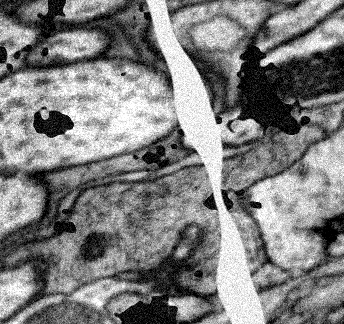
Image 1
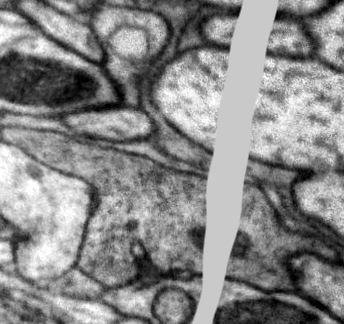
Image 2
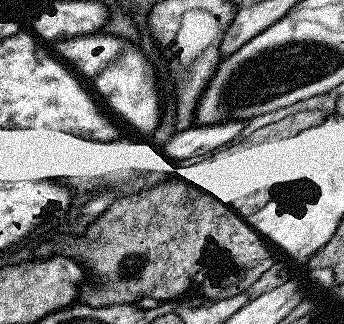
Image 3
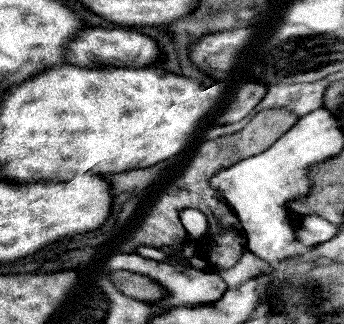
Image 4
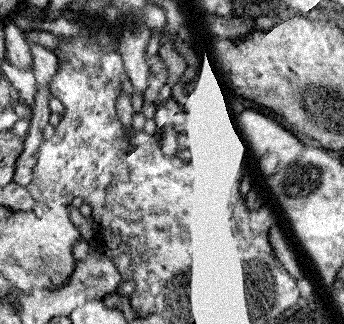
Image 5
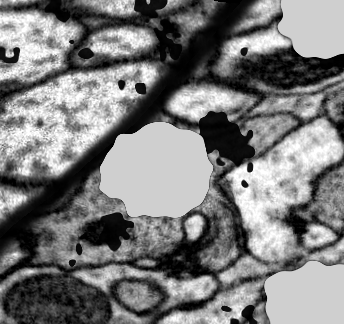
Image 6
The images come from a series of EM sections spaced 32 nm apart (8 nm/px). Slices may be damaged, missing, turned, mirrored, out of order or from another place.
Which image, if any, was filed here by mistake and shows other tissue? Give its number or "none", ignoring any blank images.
5

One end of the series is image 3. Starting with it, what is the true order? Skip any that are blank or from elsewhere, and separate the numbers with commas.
3, 2, 1, 6, 4

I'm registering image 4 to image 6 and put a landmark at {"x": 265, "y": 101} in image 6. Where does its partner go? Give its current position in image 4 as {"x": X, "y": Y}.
{"x": 267, "y": 96}

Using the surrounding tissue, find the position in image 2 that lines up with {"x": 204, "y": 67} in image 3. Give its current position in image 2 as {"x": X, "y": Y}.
{"x": 122, "y": 69}

